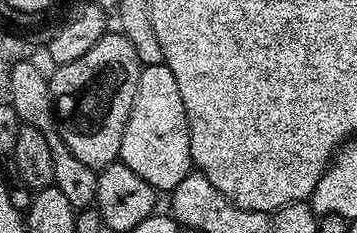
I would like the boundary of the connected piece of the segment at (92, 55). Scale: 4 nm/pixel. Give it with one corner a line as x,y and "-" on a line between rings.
109,30
93,48
82,54
82,58
61,64
55,69
56,73
51,73
48,85
56,128
78,162
86,162
86,166
97,170
117,163
122,134
138,90
141,67
134,46
130,46
119,31

